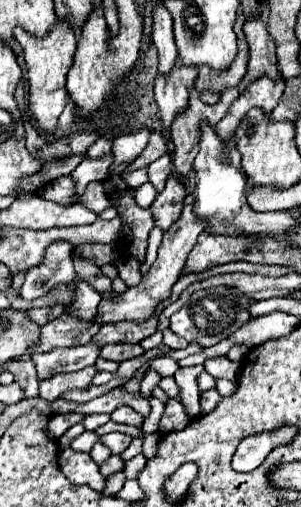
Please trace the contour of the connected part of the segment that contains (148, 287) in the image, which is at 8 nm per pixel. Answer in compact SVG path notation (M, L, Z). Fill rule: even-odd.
M185 205L181 217L173 223L171 229L167 229L163 233L163 243L159 247L159 257L151 265L149 273L141 279L141 283L137 287L131 287L121 295L103 293L101 295L103 299L99 303L99 313L97 313L95 321L99 325L119 323L119 321L133 321L133 323L147 321L157 311L157 303L163 303L165 299L169 299L171 287L173 287L173 283L177 283L177 279L181 275L181 269L185 267L185 259L187 259L189 251L193 249L193 245L197 243L197 235L203 229L205 229L205 223L201 223L201 219L197 219L197 215L193 215L193 205Z

